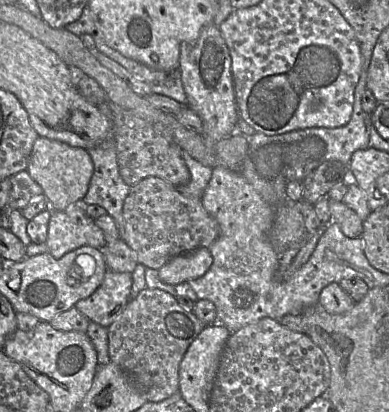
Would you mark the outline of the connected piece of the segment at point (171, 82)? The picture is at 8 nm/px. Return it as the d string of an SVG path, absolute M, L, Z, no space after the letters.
M97 28L93 40L96 48L124 66L136 79L145 82L152 90L152 93L164 95L178 103L187 106L187 97L183 89L179 69L171 71L160 71L149 66L140 65L140 62L125 58L120 52L106 45L101 31Z

